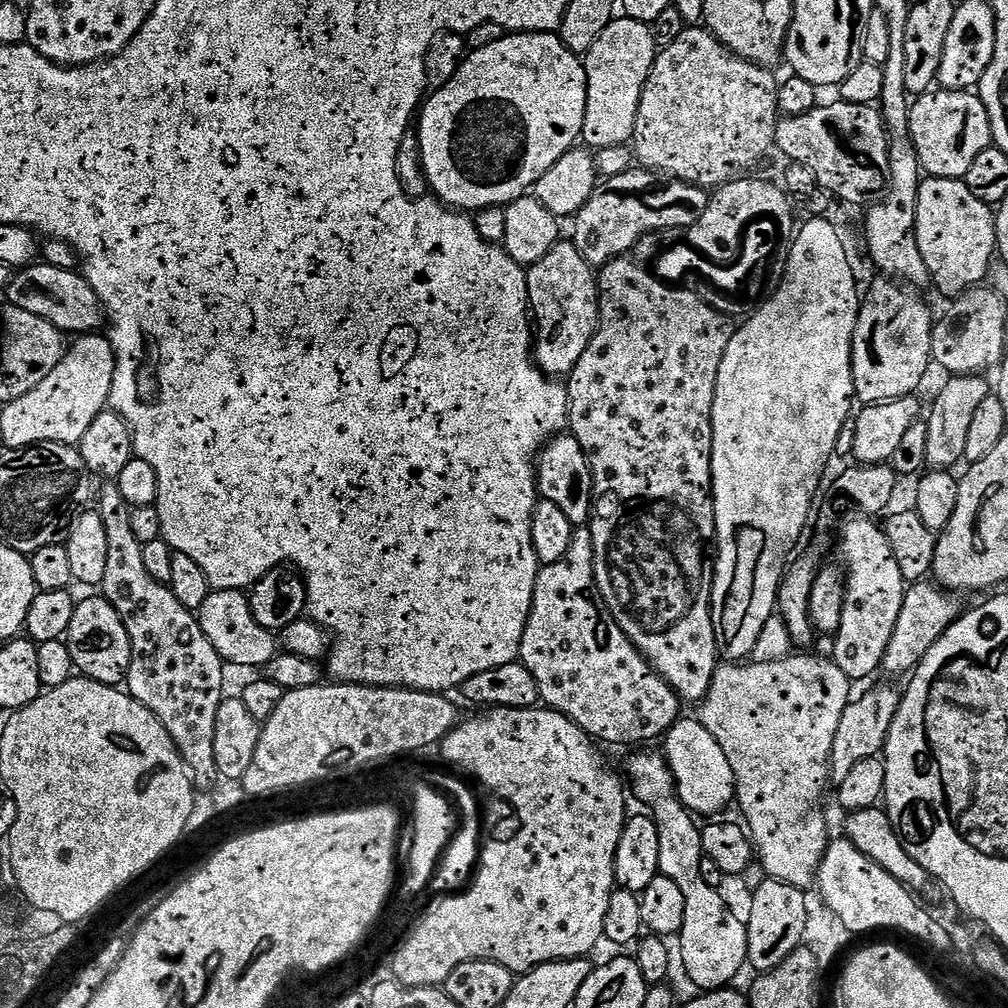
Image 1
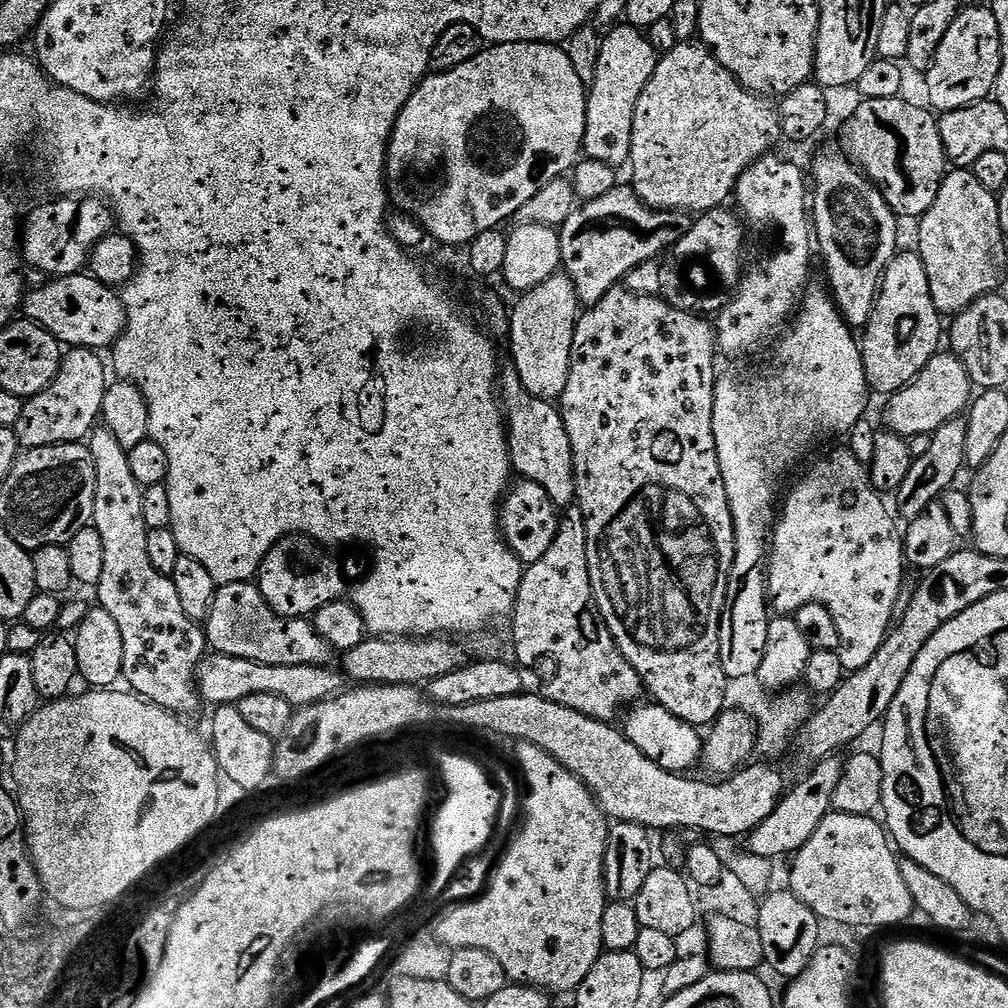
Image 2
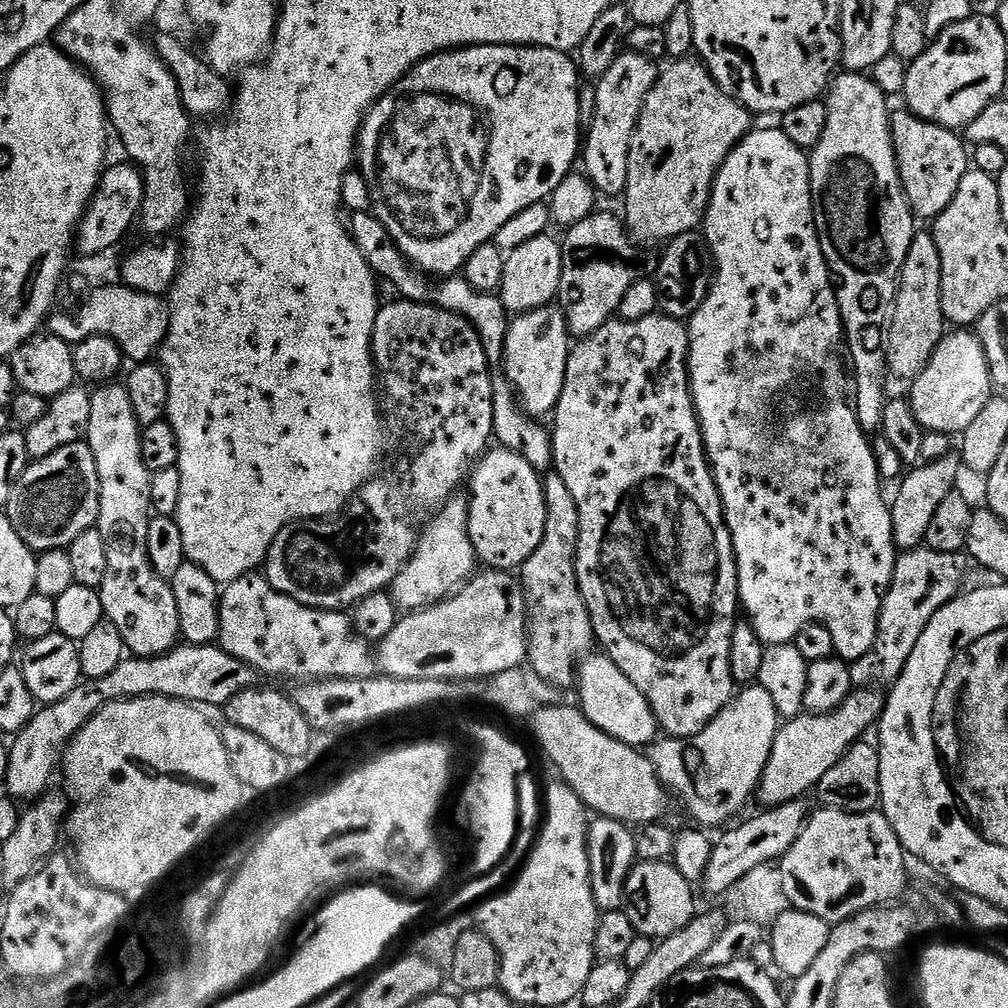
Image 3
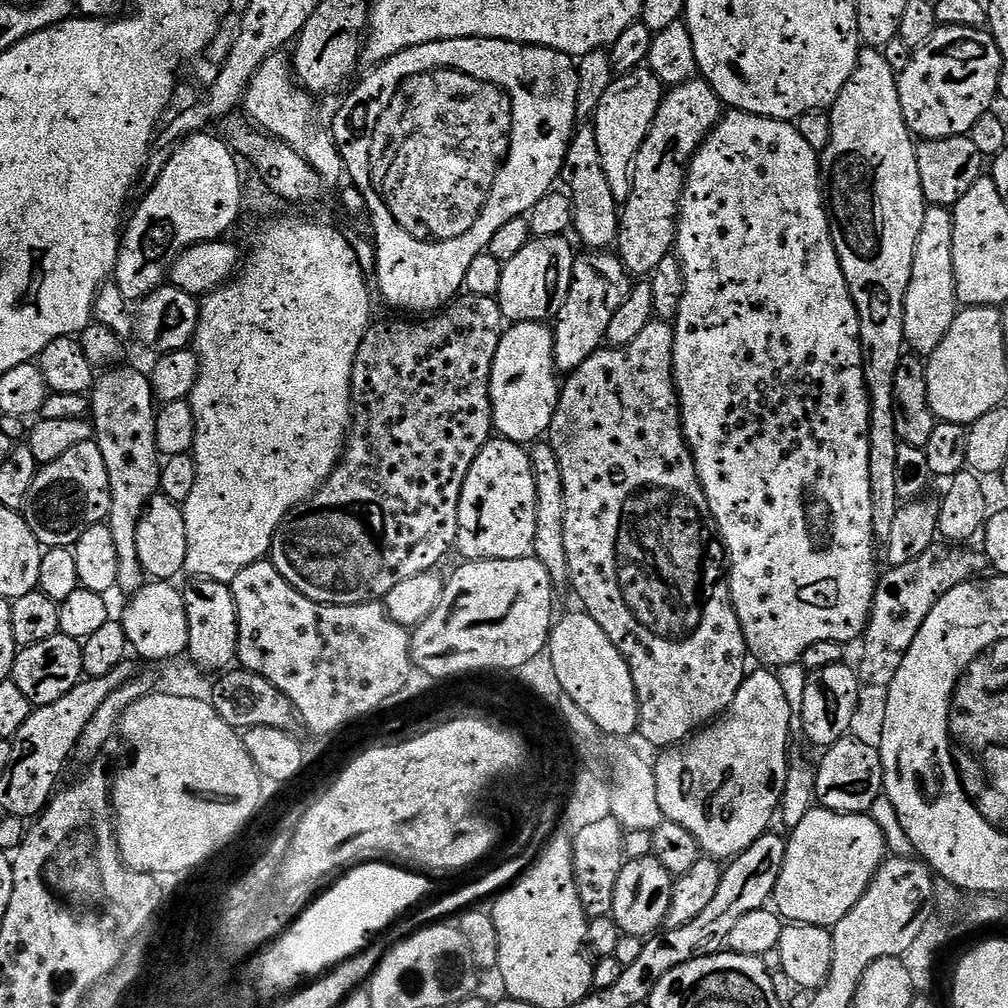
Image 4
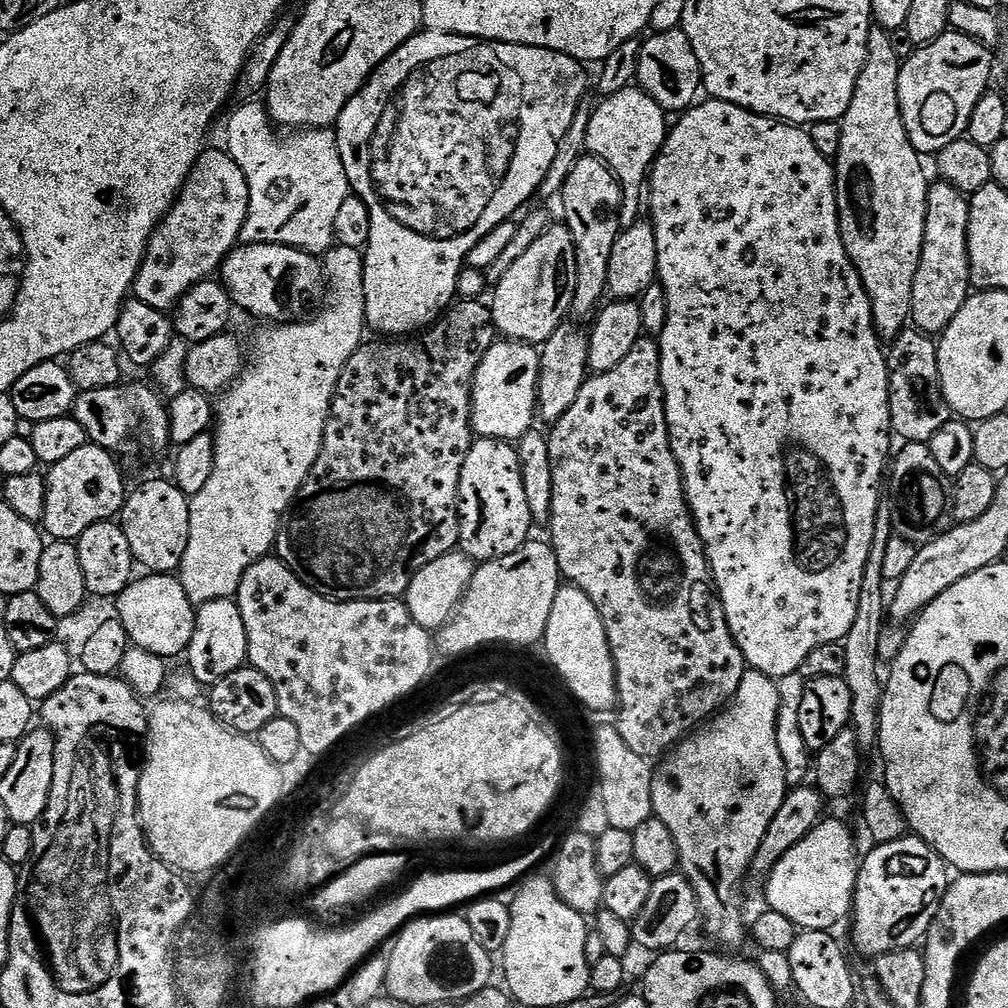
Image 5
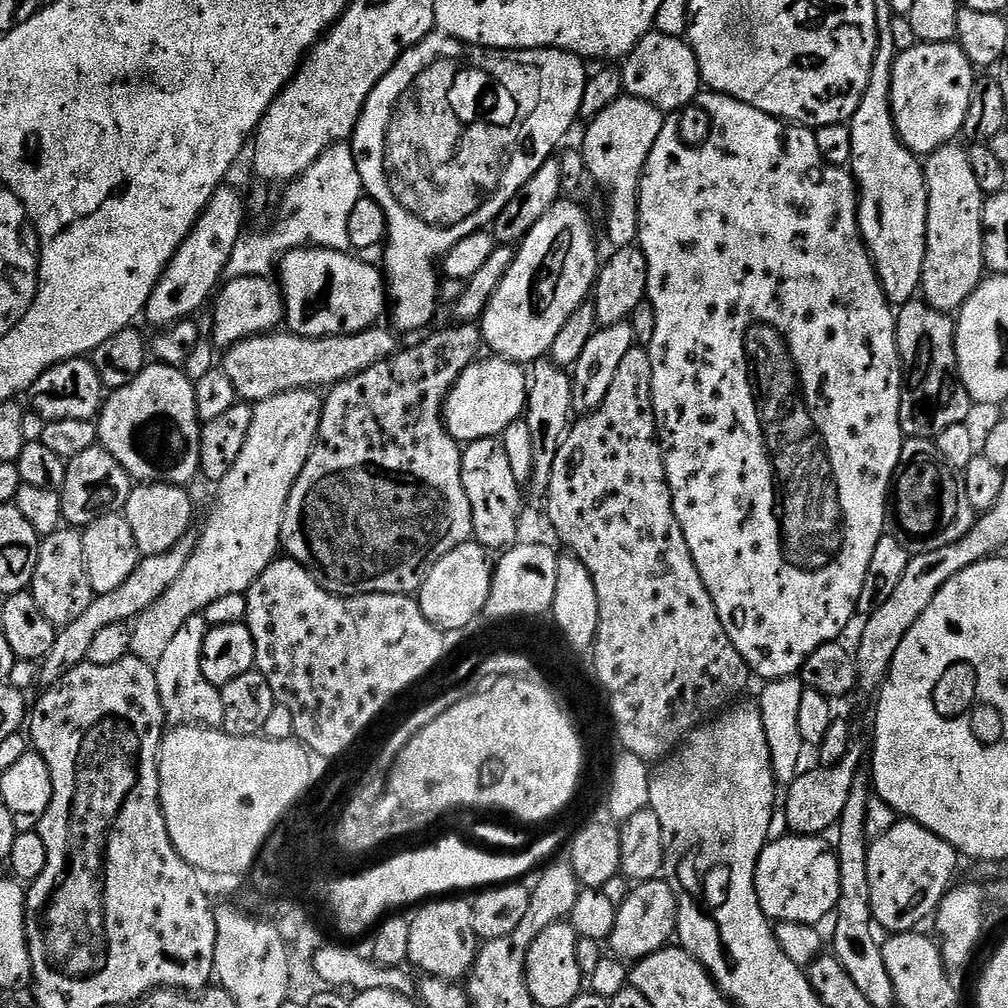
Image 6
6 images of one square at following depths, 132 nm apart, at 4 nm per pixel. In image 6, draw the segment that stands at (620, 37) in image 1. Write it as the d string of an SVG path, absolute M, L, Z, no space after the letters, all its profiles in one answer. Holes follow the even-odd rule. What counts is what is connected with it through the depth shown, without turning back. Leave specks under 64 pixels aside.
M624 94L585 127L584 167L608 191L608 236L613 249L633 247L637 239L640 179L665 119L665 113L650 102Z

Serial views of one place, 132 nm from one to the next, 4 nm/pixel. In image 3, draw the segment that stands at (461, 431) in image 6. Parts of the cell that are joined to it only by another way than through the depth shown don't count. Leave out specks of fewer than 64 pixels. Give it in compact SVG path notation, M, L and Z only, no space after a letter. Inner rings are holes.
M558 306L521 312L509 323L502 368L529 416L544 418L547 412L548 415L555 413L566 378L569 351L568 323L564 311Z

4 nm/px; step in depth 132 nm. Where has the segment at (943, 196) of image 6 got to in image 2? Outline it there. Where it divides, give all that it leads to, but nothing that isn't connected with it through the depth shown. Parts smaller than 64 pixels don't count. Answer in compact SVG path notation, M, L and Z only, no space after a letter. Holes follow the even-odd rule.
M897 251L896 255L892 257L892 261L886 266L884 277L880 280L880 290L876 293L876 305L870 314L868 325L862 329L862 347L860 353L864 359L864 369L866 370L869 389L871 389L873 393L884 392L883 394L891 394L898 390L902 390L906 385L911 384L912 381L919 376L920 371L941 351L942 345L940 345L940 340L942 344L942 328L940 332L940 323L942 323L942 317L938 309L934 306L934 298L930 298L930 282L926 278L926 266L922 266L922 258L920 257L919 251Z

